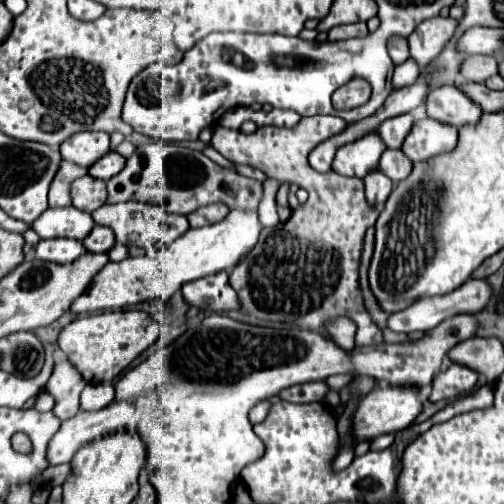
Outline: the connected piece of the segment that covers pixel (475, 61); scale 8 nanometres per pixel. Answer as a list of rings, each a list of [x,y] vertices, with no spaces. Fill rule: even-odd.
[[[467,56],[459,68],[459,74],[469,82],[485,82],[497,74],[497,66],[497,60],[491,56]]]

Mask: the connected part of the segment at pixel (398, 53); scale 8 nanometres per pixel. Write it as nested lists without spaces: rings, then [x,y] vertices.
[[[395,36],[391,37],[388,41],[388,52],[395,65],[403,63],[403,60],[409,58],[408,44],[405,39],[396,40]]]

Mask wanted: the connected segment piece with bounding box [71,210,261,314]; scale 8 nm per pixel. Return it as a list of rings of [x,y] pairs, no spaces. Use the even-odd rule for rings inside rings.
[[[231,210],[225,220],[203,226],[203,228],[189,228],[181,238],[169,244],[163,250],[157,250],[151,256],[137,256],[127,258],[123,262],[109,262],[103,266],[101,272],[93,278],[89,288],[71,304],[71,312],[85,314],[97,310],[111,310],[123,308],[145,300],[163,300],[167,302],[183,284],[221,272],[231,270],[243,254],[247,254],[259,240],[261,224],[257,212],[239,212]]]

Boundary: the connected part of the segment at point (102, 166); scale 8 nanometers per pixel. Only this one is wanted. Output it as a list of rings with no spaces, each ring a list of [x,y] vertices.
[[[111,150],[99,162],[89,166],[89,174],[95,178],[101,178],[101,180],[109,180],[111,176],[115,176],[117,172],[123,170],[123,164],[125,164],[125,158]]]

